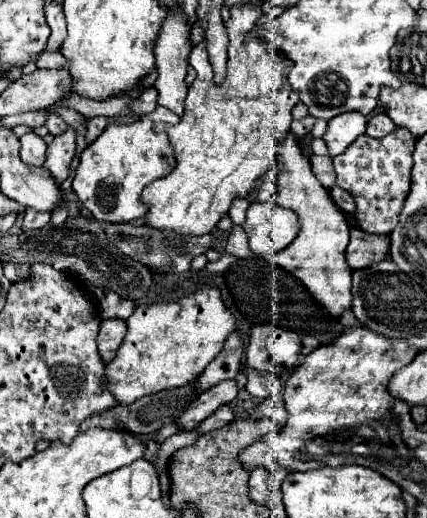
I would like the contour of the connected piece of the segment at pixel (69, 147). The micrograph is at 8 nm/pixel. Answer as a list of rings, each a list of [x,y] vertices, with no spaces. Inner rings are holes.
[[[68,127],[62,135],[54,137],[54,141],[48,145],[48,159],[44,167],[52,173],[56,183],[62,183],[68,179],[68,165],[74,157],[76,149],[76,129]]]

